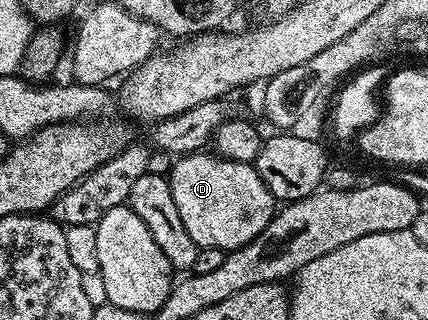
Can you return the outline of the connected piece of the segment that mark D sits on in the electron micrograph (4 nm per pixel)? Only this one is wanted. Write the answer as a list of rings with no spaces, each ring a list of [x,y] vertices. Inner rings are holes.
[[[209,150],[191,152],[172,163],[173,169],[167,172],[171,198],[175,198],[179,218],[183,218],[183,226],[198,248],[218,248],[231,253],[251,242],[273,220],[273,195],[253,164],[224,160]]]

